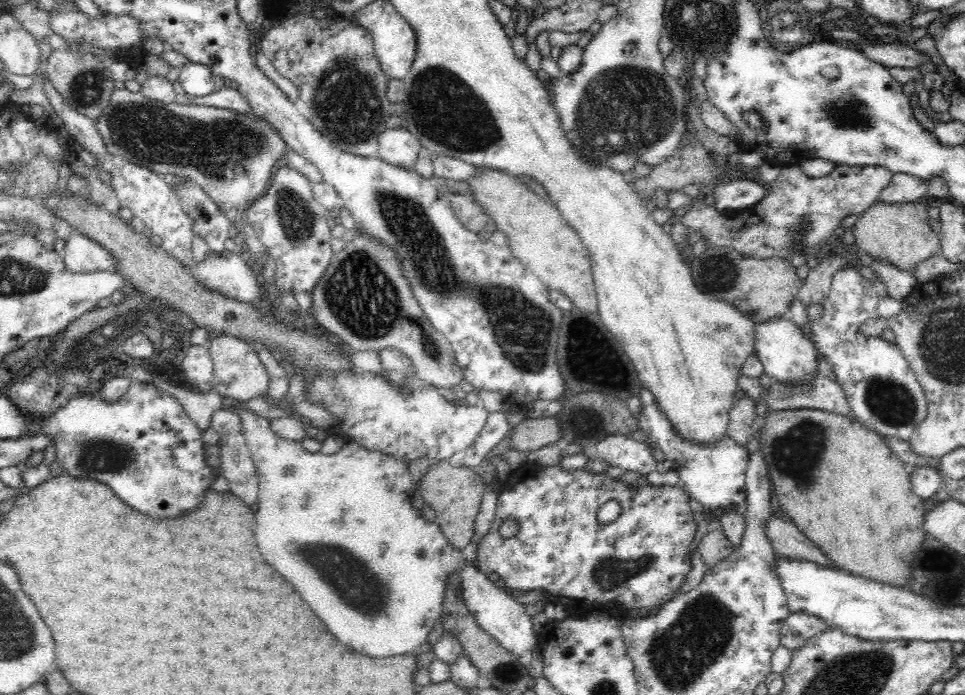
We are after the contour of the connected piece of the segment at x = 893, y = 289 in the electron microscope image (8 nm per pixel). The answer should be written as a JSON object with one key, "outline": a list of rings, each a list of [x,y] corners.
{"outline":[[[859,250],[857,251],[864,267],[870,267],[880,274],[882,282],[885,283],[889,290],[889,296],[894,300],[903,301],[918,283],[915,275],[911,272],[900,271],[894,265],[888,263],[874,263],[872,258],[861,254]]]}

